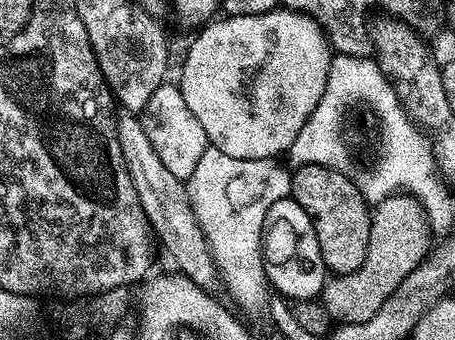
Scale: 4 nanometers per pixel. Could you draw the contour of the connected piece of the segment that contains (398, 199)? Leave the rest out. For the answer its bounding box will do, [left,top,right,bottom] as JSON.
[322,192,428,324]

